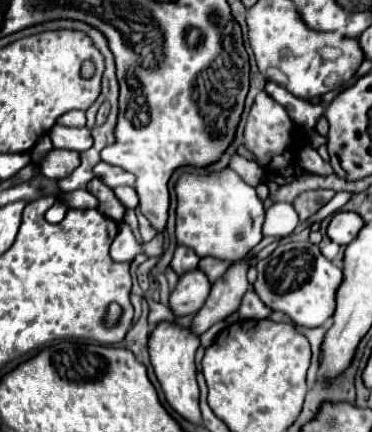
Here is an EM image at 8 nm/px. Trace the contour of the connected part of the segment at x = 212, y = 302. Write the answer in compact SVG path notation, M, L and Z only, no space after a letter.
M248 256L238 262L232 262L232 266L226 270L226 274L212 284L210 296L206 298L204 306L198 310L198 314L194 316L194 322L192 322L192 330L196 334L204 334L212 324L224 320L228 314L238 310L240 300L248 288L246 272L248 272L250 260L252 258Z

